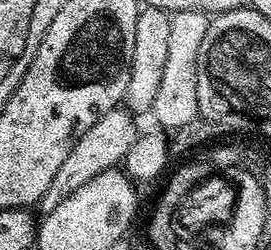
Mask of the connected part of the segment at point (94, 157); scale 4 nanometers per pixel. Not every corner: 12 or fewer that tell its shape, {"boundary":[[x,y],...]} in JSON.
{"boundary":[[118,107],[76,141],[42,195],[42,214],[103,171],[137,141],[136,118]]}

